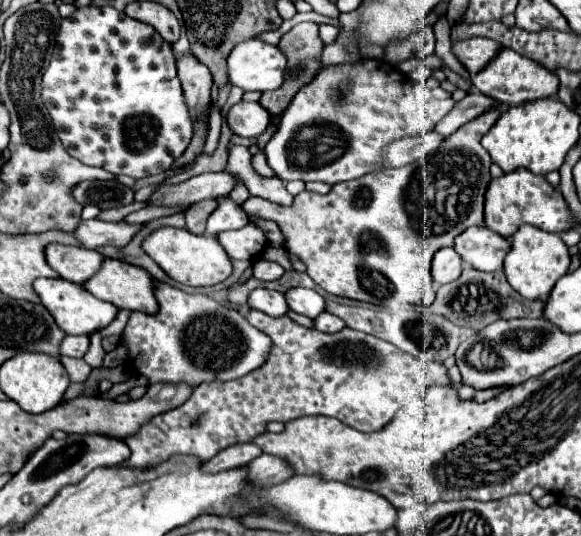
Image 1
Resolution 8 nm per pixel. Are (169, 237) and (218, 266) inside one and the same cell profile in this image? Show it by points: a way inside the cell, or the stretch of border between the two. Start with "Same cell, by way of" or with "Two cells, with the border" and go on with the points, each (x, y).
Same cell, by way of (208, 259), (219, 263)

